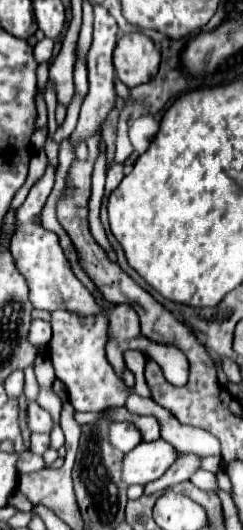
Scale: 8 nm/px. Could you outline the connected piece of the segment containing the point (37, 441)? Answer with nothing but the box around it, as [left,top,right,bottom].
[31,434,49,454]

